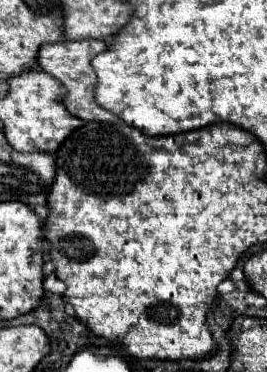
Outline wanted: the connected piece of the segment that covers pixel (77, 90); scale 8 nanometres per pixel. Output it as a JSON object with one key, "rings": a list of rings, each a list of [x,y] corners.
{"rings":[[[89,39],[89,41],[63,41],[63,43],[55,43],[55,45],[43,45],[39,49],[39,67],[53,75],[55,79],[59,79],[65,89],[67,95],[63,99],[65,107],[69,109],[71,115],[83,119],[83,121],[119,121],[117,115],[105,111],[101,105],[97,105],[95,101],[95,71],[91,67],[91,59],[99,53],[103,53],[107,49],[107,41],[101,39]]]}

